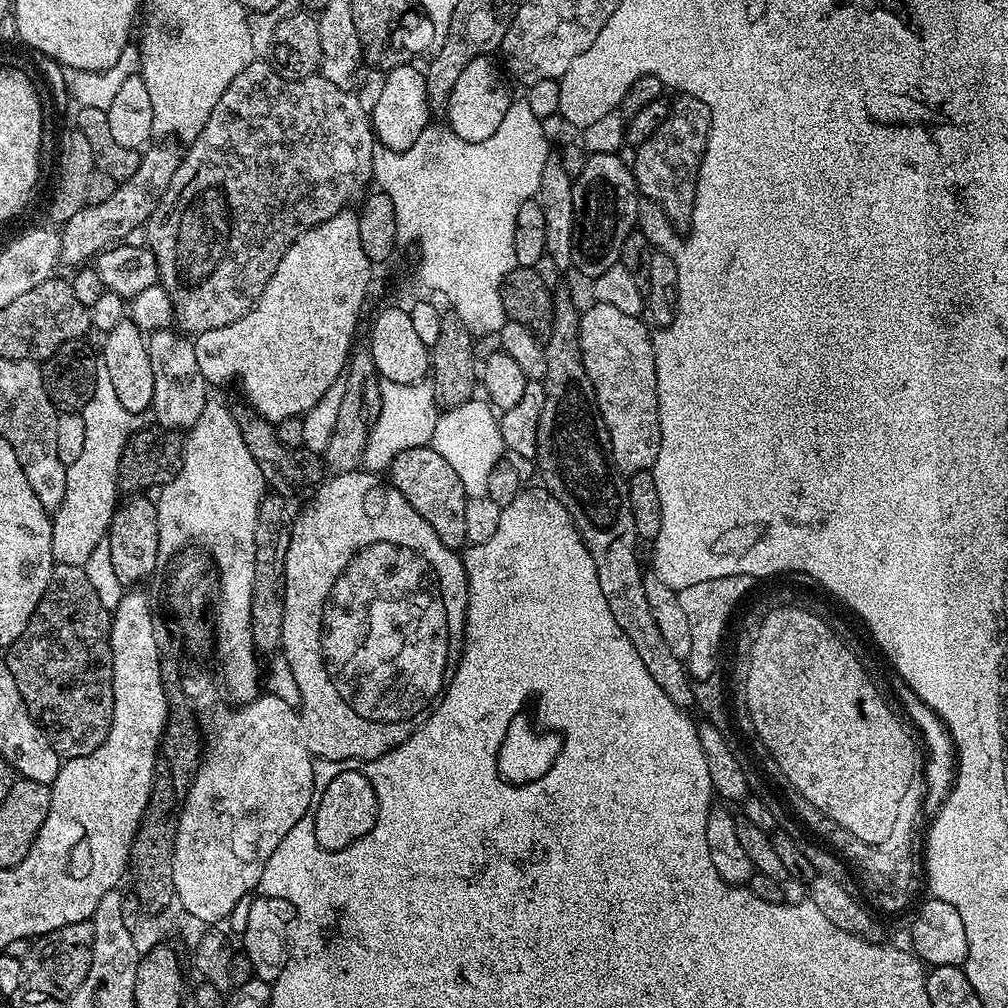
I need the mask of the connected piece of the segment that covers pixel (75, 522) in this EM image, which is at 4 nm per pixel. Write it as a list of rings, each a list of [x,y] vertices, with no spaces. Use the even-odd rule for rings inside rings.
[[[104,367],[97,369],[96,392],[90,402],[81,409],[83,428],[86,430],[85,441],[82,444],[81,455],[77,461],[70,464],[67,469],[66,494],[62,504],[54,514],[52,526],[52,557],[59,564],[85,565],[92,557],[94,550],[105,539],[112,516],[118,506],[116,492],[119,493],[119,471],[121,452],[125,442],[132,433],[133,415],[118,401],[114,386],[109,383],[109,372]]]

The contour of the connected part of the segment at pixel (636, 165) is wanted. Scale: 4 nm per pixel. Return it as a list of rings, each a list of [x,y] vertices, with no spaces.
[[[677,95],[668,105],[668,113],[662,122],[662,126],[658,126],[658,130],[654,130],[654,134],[650,134],[650,138],[646,138],[646,142],[642,142],[635,149],[636,161],[631,161],[630,167],[632,175],[635,176],[639,193],[651,203],[659,204],[664,209],[671,221],[676,220],[687,221],[692,214],[692,198],[693,189],[680,188],[683,184],[691,185],[696,178],[696,171],[700,168],[700,163],[704,157],[706,150],[706,142],[708,135],[712,129],[712,111],[706,106],[704,100],[698,99],[696,96]]]

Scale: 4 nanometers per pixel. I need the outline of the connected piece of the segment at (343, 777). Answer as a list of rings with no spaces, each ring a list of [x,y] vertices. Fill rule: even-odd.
[[[366,758],[329,759],[326,766],[329,772],[324,777],[320,777],[320,774],[312,777],[310,803],[306,806],[306,816],[315,816],[317,829],[322,830],[322,843],[330,850],[330,854],[348,852],[352,844],[360,844],[360,840],[374,834],[378,822],[382,819],[384,808],[380,792],[376,792],[374,774],[368,772],[370,760]],[[336,804],[340,804],[340,808]]]

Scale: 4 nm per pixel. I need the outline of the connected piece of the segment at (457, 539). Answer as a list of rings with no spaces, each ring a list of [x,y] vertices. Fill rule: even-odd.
[[[431,446],[402,450],[398,458],[392,460],[390,475],[392,475],[391,487],[402,493],[406,502],[410,502],[410,506],[414,506],[414,510],[422,514],[426,522],[430,522],[434,534],[442,538],[442,546],[460,550],[468,544],[466,502],[469,495],[462,478],[458,478],[454,466],[450,466],[450,462],[442,458],[442,454],[438,454]]]

